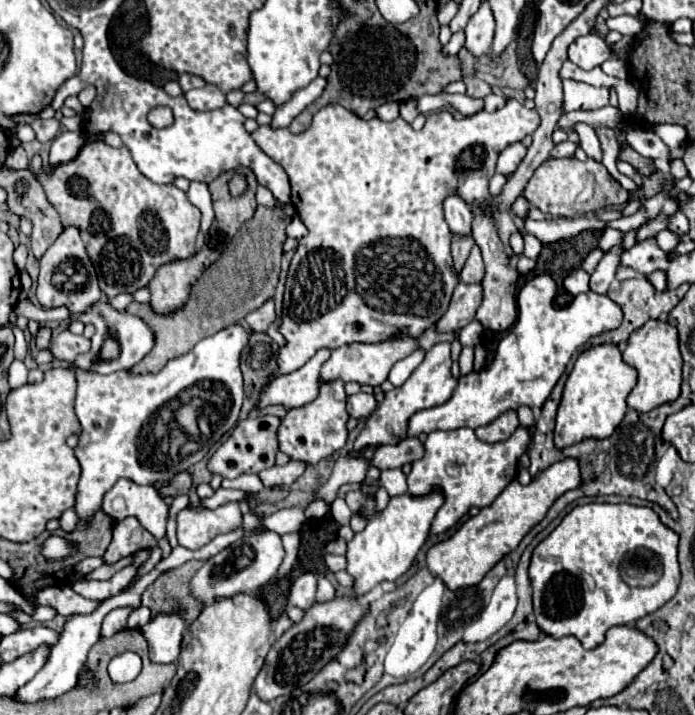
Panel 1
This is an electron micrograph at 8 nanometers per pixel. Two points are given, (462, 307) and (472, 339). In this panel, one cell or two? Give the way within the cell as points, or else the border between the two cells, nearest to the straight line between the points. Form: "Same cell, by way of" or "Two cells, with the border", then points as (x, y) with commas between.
Two cells, with the border (457, 333), (461, 328), (463, 328), (463, 326), (466, 326), (467, 324), (469, 324), (469, 322), (472, 322), (475, 319)

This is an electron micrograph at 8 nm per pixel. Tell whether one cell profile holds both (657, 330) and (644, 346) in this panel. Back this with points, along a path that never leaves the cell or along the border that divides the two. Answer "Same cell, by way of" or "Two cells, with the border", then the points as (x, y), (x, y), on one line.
Same cell, by way of (652, 338)

